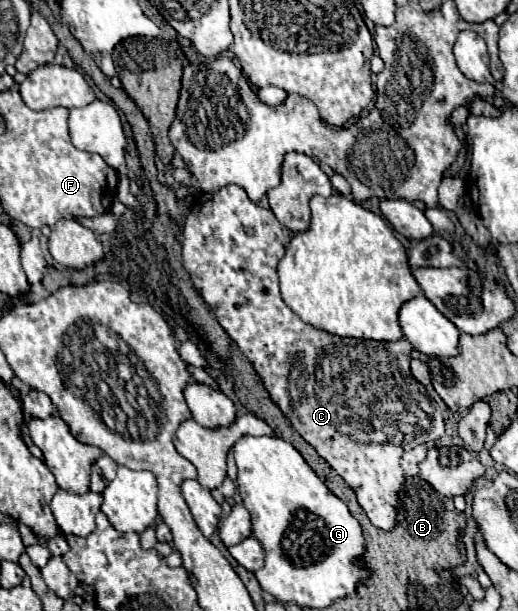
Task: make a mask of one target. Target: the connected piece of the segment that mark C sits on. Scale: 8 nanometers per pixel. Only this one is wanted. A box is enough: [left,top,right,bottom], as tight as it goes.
[182,185,444,531]

